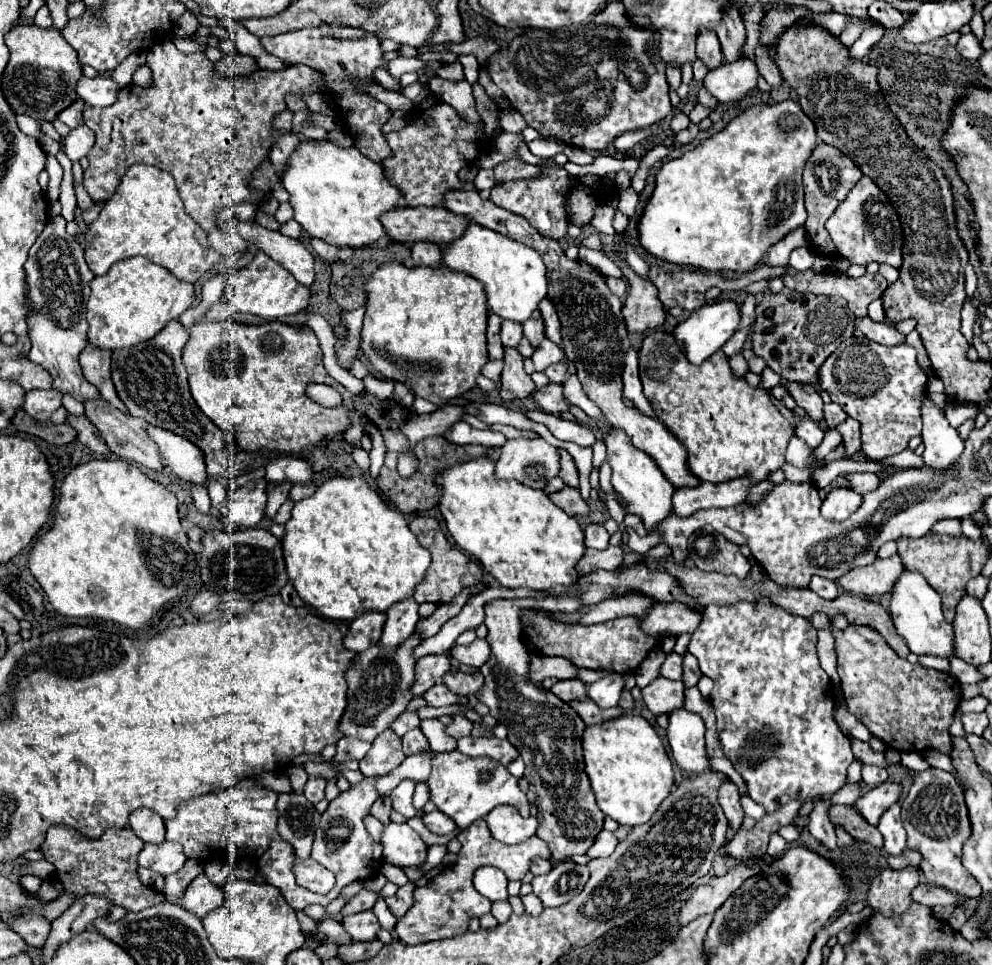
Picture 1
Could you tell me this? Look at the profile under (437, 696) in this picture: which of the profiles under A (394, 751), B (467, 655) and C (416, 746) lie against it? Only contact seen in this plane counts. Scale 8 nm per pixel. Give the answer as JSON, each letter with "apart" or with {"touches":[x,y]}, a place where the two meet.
{"A":"apart","B":"apart","C":"apart"}

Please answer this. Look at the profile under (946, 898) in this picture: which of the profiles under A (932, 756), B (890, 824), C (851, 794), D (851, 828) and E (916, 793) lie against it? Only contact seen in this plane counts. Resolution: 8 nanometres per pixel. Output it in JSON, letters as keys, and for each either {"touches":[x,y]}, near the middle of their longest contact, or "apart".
{"A":"apart","B":"apart","C":"apart","D":"apart","E":{"touches":[943,888]}}

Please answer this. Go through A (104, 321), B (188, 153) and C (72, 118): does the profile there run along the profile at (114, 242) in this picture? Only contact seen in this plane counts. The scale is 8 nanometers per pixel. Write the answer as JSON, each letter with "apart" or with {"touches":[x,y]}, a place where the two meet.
{"A":{"touches":[150,261]},"B":{"touches":[175,186]},"C":"apart"}

